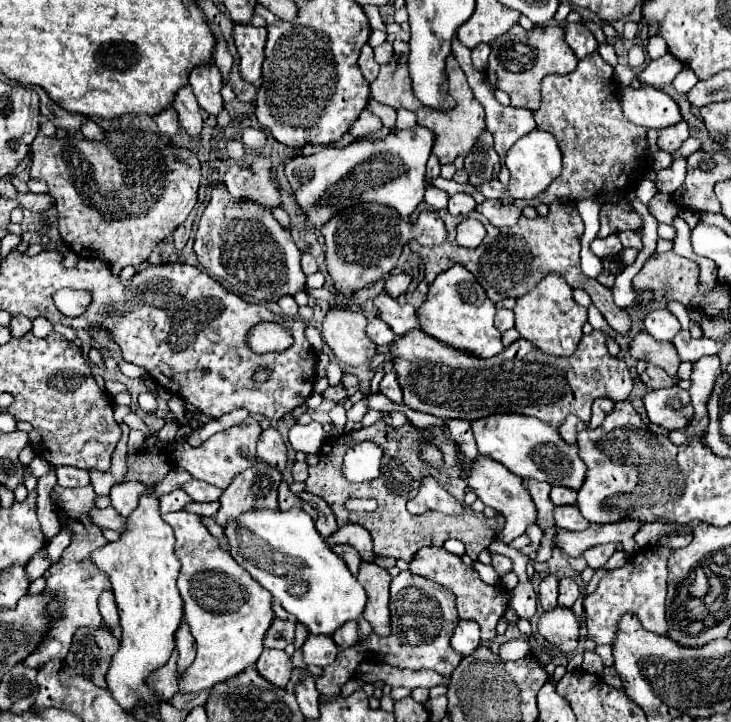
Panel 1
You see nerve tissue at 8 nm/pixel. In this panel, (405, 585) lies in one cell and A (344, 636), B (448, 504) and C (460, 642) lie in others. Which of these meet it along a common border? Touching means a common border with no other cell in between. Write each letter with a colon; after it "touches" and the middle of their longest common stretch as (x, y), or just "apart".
A: touches (349, 646)
B: apart
C: touches (450, 640)

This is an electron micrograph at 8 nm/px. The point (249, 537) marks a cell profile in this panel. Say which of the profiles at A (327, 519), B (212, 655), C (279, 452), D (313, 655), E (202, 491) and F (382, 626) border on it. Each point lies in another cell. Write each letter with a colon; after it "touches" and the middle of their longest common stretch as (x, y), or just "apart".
A: touches (318, 532)
B: touches (249, 574)
C: apart
D: touches (320, 634)
E: apart
F: touches (365, 592)

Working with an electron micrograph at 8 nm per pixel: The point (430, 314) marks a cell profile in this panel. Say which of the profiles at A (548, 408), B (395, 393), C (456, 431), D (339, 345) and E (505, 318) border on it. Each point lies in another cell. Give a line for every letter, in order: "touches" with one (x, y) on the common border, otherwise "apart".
A: touches (458, 348)
B: apart
C: apart
D: apart
E: touches (494, 320)

